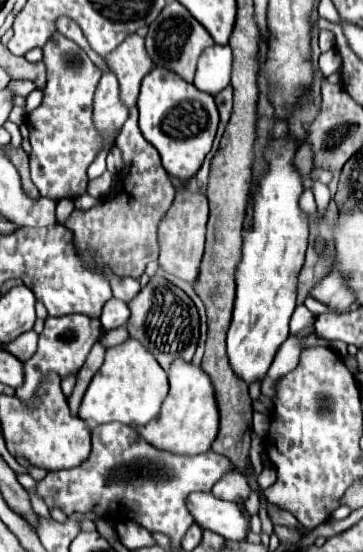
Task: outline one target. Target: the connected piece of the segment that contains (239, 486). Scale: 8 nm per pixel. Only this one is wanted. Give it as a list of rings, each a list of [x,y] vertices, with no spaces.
[[[227,473],[215,487],[213,487],[213,495],[219,497],[219,499],[225,499],[225,501],[235,501],[235,503],[243,503],[247,501],[251,489],[247,485],[247,479],[241,475],[241,473]]]

